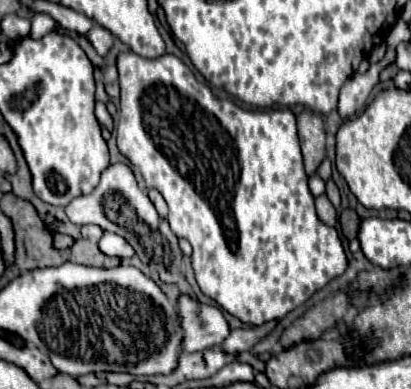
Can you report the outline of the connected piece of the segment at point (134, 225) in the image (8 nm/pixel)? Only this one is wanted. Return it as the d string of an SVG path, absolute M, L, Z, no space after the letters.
M110 164L100 178L100 184L84 196L74 198L66 208L66 216L70 222L82 226L82 224L96 224L106 232L120 234L126 238L134 248L136 254L142 258L144 264L152 264L160 280L166 284L174 284L182 276L182 250L178 246L178 238L172 234L166 218L160 218L154 204L150 202L148 194L140 190L138 180L134 176L134 170L128 164Z

